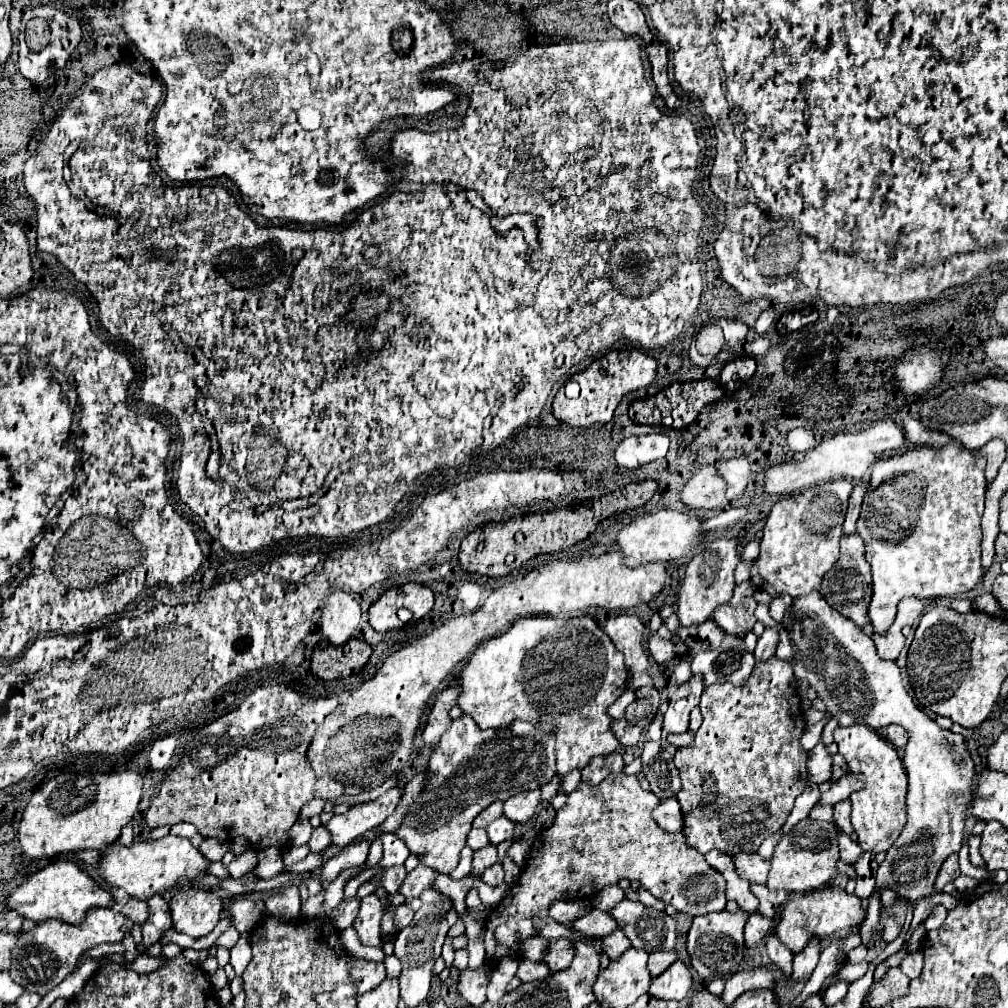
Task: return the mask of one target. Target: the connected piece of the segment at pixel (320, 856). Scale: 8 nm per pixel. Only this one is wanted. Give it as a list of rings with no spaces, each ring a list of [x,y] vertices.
[[[318,851],[318,853],[310,853],[304,861],[296,863],[294,867],[284,867],[284,871],[292,871],[292,873],[304,873],[304,871],[314,871],[318,867],[322,867],[324,863],[324,853]]]

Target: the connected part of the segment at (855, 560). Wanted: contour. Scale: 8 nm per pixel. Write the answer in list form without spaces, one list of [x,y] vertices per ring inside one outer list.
[[[844,535],[840,539],[840,559],[834,563],[834,567],[822,579],[822,587],[820,587],[822,597],[838,613],[852,619],[860,627],[864,627],[868,623],[866,611],[868,611],[868,603],[870,603],[870,597],[872,597],[870,581],[872,581],[872,577],[870,577],[870,567],[864,561],[864,543],[862,543],[862,539],[858,535]]]

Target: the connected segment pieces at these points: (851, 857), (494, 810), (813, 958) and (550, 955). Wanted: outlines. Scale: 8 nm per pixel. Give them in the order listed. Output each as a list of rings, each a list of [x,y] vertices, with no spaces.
[[[840,831],[840,859],[848,865],[854,865],[862,857],[862,853],[862,847]]]
[[[496,801],[490,807],[486,807],[484,811],[480,811],[480,815],[474,819],[472,827],[488,827],[498,817],[502,817],[502,801]]]
[[[810,939],[806,943],[804,951],[800,955],[794,955],[794,973],[792,973],[792,979],[796,983],[806,981],[812,975],[816,963],[818,963],[818,955],[820,955],[820,947],[818,945],[820,945],[820,939]]]
[[[550,939],[550,949],[548,949],[546,957],[544,957],[544,963],[548,963],[550,971],[566,969],[574,959],[572,949],[574,949],[574,943],[568,941],[568,939],[556,939],[556,941]]]

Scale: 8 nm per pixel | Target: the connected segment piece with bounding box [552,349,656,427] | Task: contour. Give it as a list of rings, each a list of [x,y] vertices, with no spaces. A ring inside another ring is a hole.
[[[632,349],[632,353],[626,359],[620,359],[618,353],[608,353],[606,357],[594,361],[588,369],[582,373],[572,375],[572,381],[580,385],[580,397],[568,399],[564,393],[556,393],[552,403],[552,413],[558,421],[570,425],[570,427],[592,427],[594,423],[610,423],[614,409],[618,407],[620,399],[636,389],[648,387],[656,375],[656,359]]]

